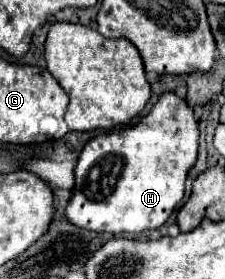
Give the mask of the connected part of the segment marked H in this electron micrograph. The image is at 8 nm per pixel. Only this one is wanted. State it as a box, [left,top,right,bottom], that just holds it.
[66,91,198,233]

